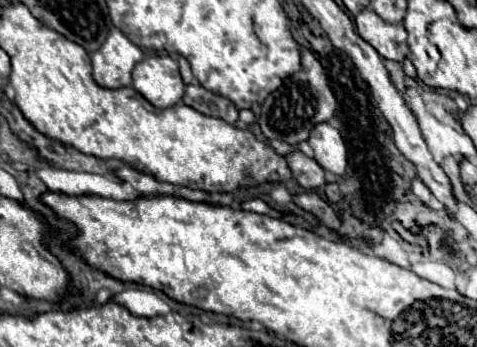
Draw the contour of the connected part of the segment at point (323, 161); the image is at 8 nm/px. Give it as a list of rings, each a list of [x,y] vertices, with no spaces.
[[[322,123],[312,129],[312,139],[308,139],[314,159],[330,173],[346,179],[348,177],[348,151],[342,135],[330,123]]]

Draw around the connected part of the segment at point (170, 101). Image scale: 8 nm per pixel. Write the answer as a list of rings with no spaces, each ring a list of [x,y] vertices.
[[[168,55],[146,57],[132,71],[132,87],[158,109],[174,107],[184,95],[178,61]]]

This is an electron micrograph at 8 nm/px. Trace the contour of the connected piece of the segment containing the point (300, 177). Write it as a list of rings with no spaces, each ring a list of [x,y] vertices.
[[[294,151],[292,155],[286,155],[288,165],[292,169],[294,179],[306,189],[306,191],[318,191],[328,183],[324,169],[310,157],[306,157],[302,151]]]

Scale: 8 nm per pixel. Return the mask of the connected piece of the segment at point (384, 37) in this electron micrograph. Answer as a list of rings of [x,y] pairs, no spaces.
[[[364,9],[354,17],[358,35],[370,43],[384,59],[402,61],[408,55],[406,31],[402,23],[386,23],[374,11]]]

